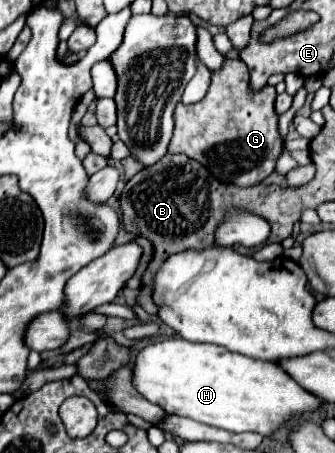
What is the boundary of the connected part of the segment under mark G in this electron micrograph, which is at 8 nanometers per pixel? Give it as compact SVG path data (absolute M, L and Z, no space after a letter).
M226 58L224 66L218 72L212 72L210 90L200 102L176 106L176 126L168 144L168 154L186 154L204 164L216 180L236 184L238 188L260 184L274 172L276 160L282 154L282 136L278 132L274 100L274 86L264 86L260 92L252 92L244 62Z

